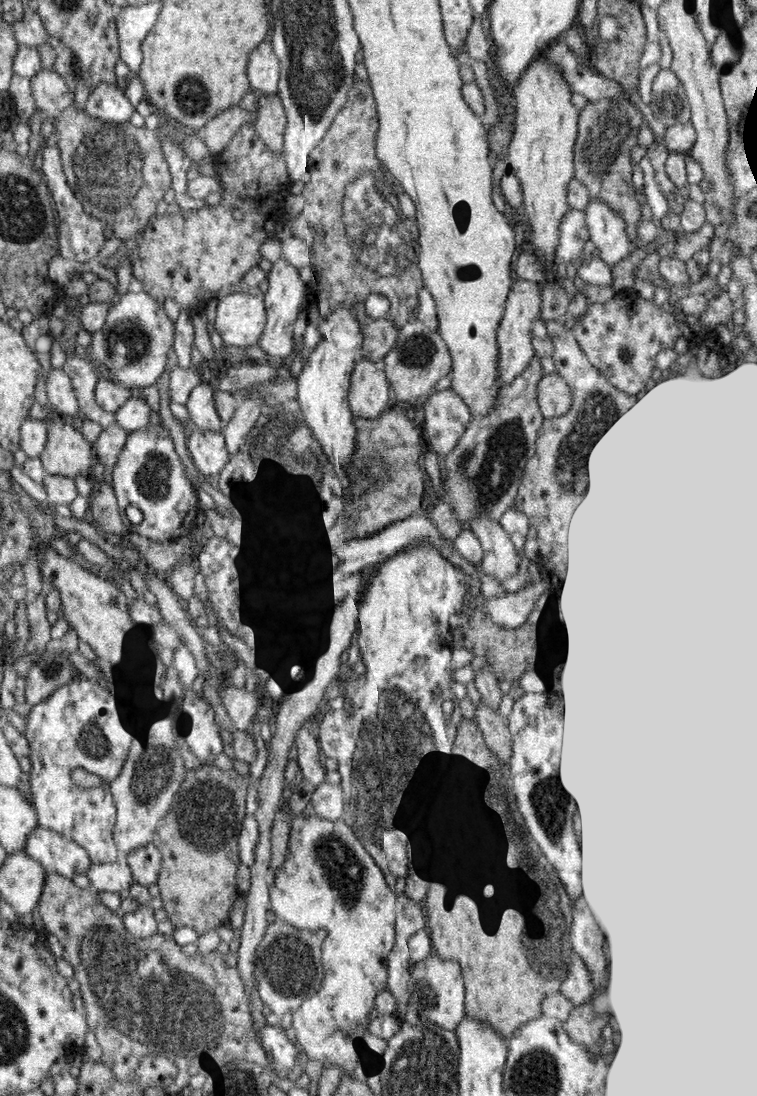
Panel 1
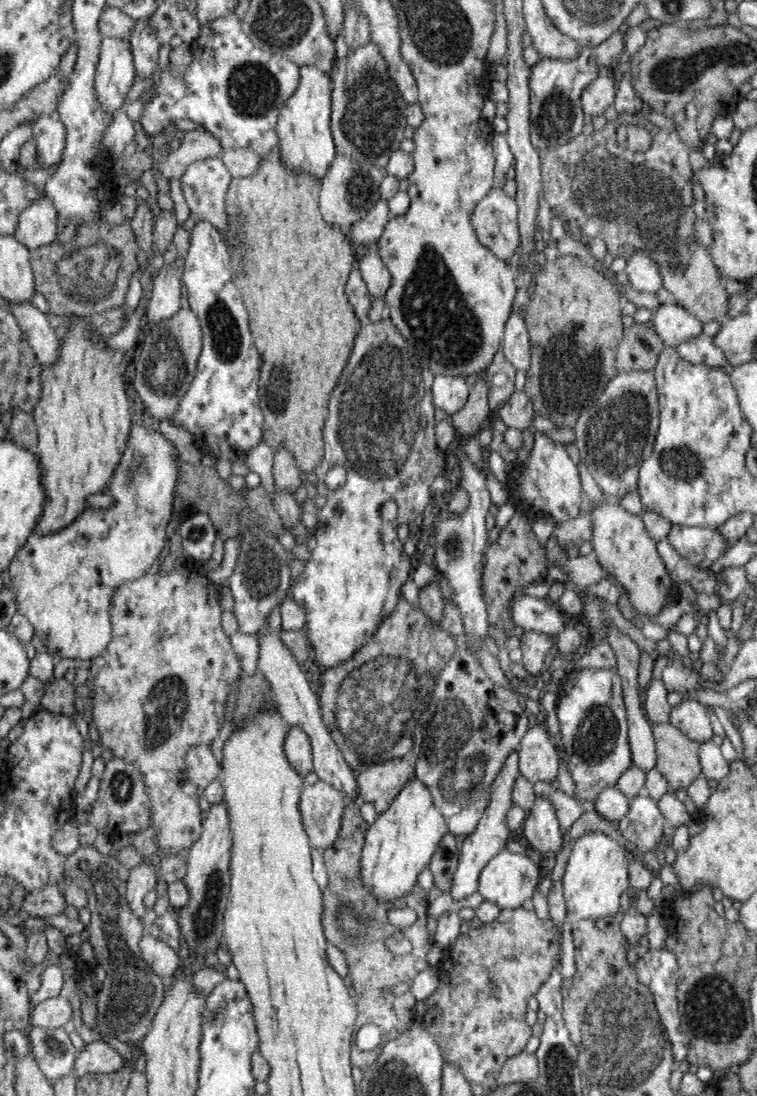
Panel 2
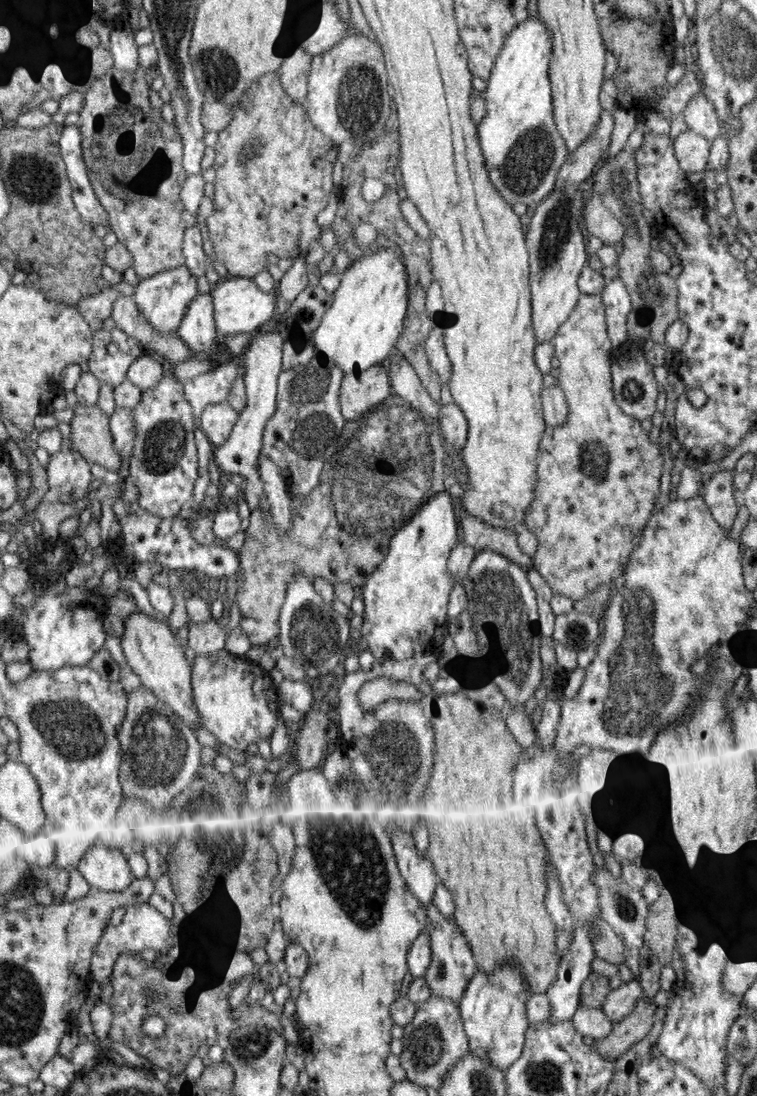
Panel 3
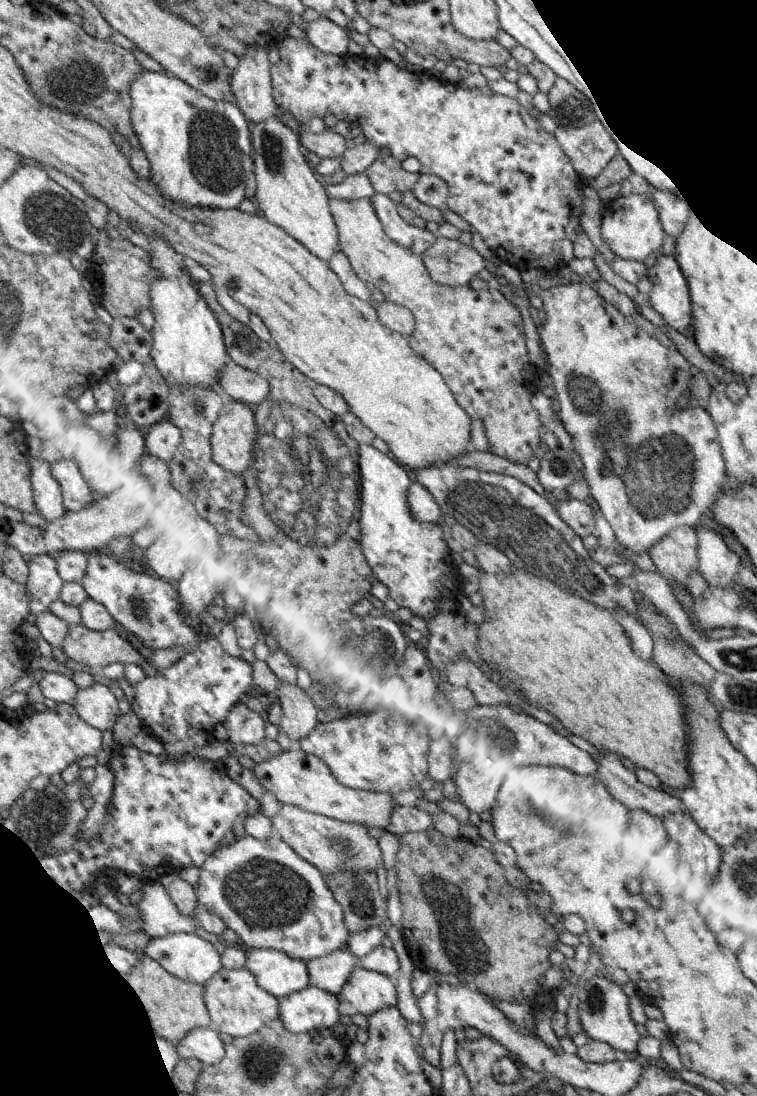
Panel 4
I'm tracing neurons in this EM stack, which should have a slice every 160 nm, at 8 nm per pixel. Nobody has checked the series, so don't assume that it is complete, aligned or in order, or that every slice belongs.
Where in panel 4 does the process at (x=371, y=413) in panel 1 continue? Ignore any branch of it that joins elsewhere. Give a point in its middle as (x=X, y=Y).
(x=235, y=431)

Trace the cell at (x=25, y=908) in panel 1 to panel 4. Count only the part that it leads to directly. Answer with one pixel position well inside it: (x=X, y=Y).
(x=331, y=971)

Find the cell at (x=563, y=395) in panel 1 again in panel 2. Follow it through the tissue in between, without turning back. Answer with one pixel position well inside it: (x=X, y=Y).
(x=201, y=768)

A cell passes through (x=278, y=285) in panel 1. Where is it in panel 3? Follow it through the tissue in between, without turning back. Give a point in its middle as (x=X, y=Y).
(x=239, y=456)

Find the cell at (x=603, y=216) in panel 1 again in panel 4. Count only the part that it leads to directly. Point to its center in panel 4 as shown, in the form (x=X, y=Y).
(x=417, y=240)

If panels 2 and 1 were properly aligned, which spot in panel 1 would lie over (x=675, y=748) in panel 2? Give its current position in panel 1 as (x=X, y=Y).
(x=74, y=464)

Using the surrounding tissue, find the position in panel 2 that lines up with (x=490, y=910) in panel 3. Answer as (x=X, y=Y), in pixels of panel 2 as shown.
(x=303, y=262)

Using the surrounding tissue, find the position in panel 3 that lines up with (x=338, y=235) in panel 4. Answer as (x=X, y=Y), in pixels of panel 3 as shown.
(x=565, y=307)

